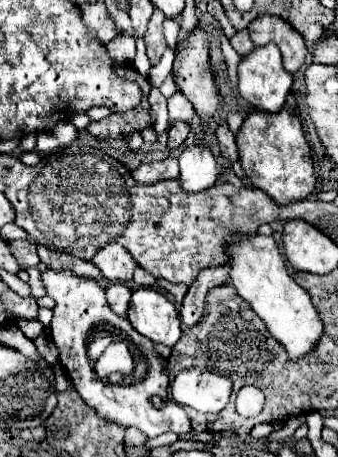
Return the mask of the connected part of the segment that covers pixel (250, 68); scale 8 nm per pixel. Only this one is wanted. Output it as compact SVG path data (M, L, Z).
M274 43L256 47L250 55L246 55L238 65L238 79L242 99L246 99L252 107L268 113L278 113L284 107L286 97L292 89L292 75L286 73L286 69L282 67L282 53Z

